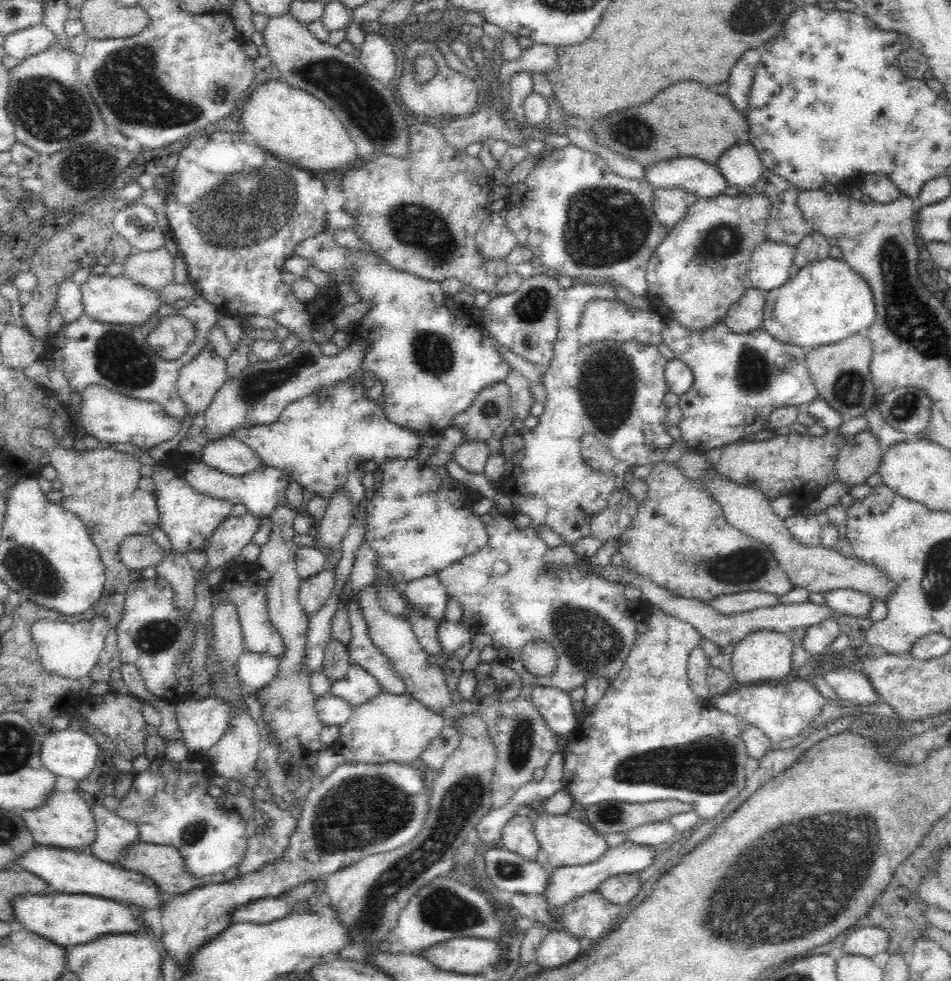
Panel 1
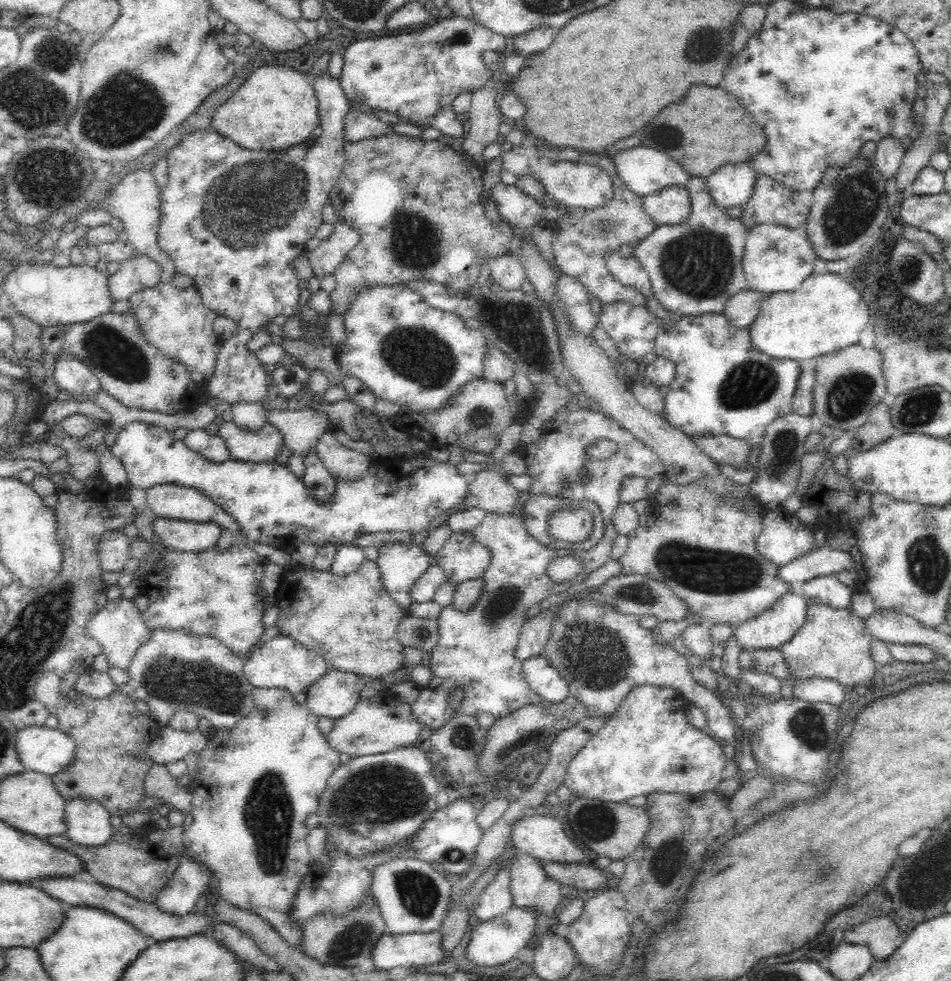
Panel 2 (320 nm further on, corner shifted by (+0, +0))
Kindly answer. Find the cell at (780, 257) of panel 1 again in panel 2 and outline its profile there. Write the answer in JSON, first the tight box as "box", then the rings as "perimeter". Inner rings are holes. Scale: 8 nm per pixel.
{"box":[742,222,816,294],"perimeter":[[[762,222],[748,229],[742,264],[747,280],[746,288],[763,294],[775,292],[792,292],[801,288],[802,283],[814,270],[816,254],[806,234],[804,224],[790,228],[777,222]]]}

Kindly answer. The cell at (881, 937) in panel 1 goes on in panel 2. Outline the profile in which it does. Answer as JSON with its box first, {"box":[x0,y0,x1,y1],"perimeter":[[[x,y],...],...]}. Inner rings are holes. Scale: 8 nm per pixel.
{"box":[844,914,903,961],"perimeter":[[[878,914],[844,930],[846,943],[866,945],[876,961],[890,956],[903,943],[899,926],[887,915]]]}

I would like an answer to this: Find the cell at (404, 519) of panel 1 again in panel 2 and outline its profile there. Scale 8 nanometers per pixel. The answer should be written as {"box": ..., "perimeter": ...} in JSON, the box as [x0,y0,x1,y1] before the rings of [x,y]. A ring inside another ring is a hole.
{"box":[378,542,431,611],"perimeter":[[[386,542],[378,548],[378,569],[386,593],[405,611],[413,604],[412,585],[430,567],[431,558],[422,551],[422,545]]]}

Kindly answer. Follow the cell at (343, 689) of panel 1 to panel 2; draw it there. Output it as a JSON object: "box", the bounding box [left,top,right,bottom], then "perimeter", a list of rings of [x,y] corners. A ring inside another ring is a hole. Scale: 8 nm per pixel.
{"box":[243,635,330,699],"perimeter":[[[276,635],[267,642],[256,645],[252,655],[245,660],[243,672],[254,689],[284,689],[301,699],[305,690],[323,676],[330,667],[328,663],[308,647],[293,638]]]}

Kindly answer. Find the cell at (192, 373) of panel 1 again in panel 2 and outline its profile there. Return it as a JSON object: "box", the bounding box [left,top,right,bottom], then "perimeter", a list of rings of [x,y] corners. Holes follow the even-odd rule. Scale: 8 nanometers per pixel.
{"box":[128,280,223,383],"perimeter":[[[158,280],[154,286],[134,292],[128,301],[130,302],[128,312],[136,317],[138,329],[144,333],[146,341],[155,346],[159,354],[186,365],[196,383],[204,383],[211,376],[214,376],[218,354],[223,348],[223,339],[213,329],[214,319],[219,314],[204,306],[201,294],[192,283],[184,288],[176,288],[171,282]]]}

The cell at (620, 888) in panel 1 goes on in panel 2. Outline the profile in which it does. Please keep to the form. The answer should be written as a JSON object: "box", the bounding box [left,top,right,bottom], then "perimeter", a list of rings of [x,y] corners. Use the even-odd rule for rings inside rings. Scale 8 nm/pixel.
{"box":[542,861,613,894],"perimeter":[[[542,861],[542,869],[550,879],[558,884],[572,886],[583,891],[585,894],[596,893],[613,883],[611,877],[605,872],[590,865],[580,863],[568,864],[566,862]]]}

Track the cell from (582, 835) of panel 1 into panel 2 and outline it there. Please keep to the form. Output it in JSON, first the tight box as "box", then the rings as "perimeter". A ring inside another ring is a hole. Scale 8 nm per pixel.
{"box":[510,811,584,864],"perimeter":[[[542,811],[512,824],[510,846],[546,861],[574,864],[584,858],[582,846],[566,837],[562,823]]]}

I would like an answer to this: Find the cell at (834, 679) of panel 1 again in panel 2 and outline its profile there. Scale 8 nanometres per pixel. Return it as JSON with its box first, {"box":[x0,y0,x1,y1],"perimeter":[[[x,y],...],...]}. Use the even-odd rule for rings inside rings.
{"box":[793,678,844,706],"perimeter":[[[812,678],[812,680],[794,683],[793,696],[802,701],[824,701],[836,706],[843,706],[844,687],[838,682],[824,678]]]}

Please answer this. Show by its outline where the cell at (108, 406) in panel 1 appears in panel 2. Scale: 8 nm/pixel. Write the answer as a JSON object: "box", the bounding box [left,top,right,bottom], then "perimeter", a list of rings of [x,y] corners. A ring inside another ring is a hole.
{"box":[52,352,101,400],"perimeter":[[[60,352],[57,355],[52,368],[52,378],[59,389],[73,394],[77,400],[86,400],[101,388],[100,381],[84,361],[72,359],[72,355],[68,353]]]}

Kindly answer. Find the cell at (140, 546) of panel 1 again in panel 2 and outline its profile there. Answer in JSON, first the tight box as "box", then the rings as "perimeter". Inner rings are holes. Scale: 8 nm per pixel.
{"box":[97,530,132,573],"perimeter":[[[121,530],[106,532],[97,547],[100,569],[104,573],[122,571],[123,566],[132,561],[130,544],[131,540]]]}

